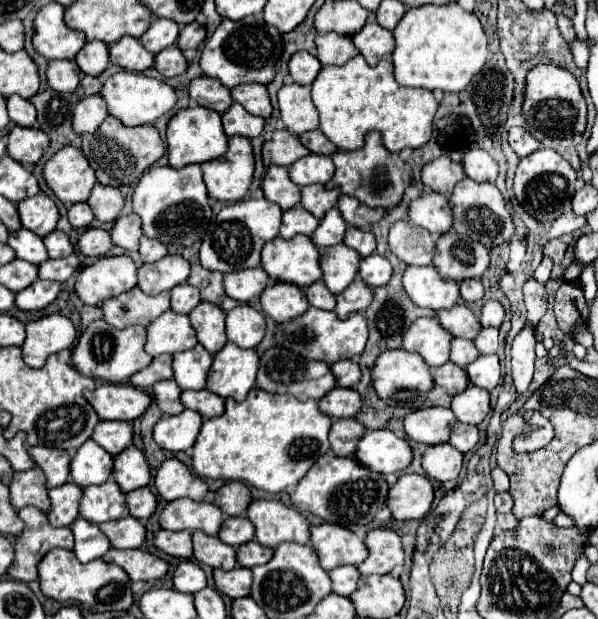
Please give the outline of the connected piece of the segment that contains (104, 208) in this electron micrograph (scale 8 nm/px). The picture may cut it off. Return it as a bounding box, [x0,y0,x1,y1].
[87,183,125,221]

